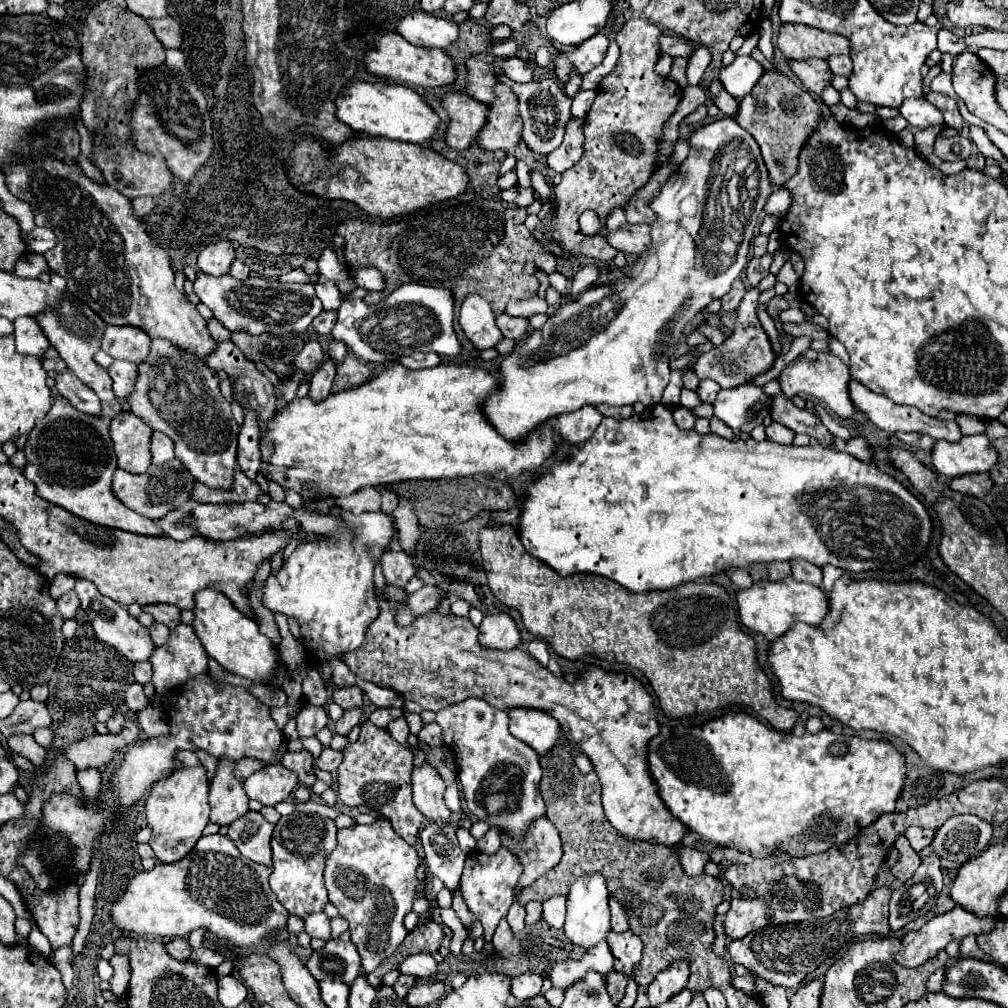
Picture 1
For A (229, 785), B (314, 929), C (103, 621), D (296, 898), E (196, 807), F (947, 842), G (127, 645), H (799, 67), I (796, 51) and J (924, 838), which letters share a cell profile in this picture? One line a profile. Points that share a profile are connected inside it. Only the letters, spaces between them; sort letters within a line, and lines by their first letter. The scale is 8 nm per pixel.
A
B
C G
D
E
F
H
I
J

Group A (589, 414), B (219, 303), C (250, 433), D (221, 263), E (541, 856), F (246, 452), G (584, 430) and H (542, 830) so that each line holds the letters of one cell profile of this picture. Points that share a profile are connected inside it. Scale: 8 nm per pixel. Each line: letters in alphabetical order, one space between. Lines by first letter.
A G
B
C F
D
E H

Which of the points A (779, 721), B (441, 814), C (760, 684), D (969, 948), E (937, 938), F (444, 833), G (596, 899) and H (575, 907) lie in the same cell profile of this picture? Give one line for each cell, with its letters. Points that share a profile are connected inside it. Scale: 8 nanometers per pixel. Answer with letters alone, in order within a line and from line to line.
A C
B
D
E
F
G H

